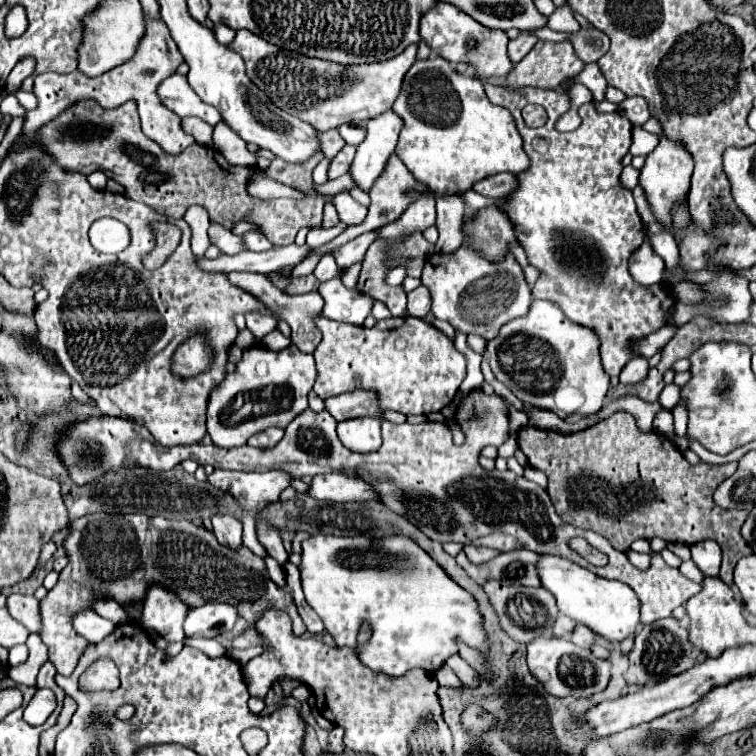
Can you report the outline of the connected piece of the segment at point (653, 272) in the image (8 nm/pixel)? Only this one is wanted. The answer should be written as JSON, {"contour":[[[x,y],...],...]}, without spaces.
{"contour":[[[647,241],[639,249],[635,249],[633,255],[629,257],[629,273],[633,281],[643,287],[659,283],[663,269],[665,269],[663,259],[655,255],[655,251],[649,247]]]}

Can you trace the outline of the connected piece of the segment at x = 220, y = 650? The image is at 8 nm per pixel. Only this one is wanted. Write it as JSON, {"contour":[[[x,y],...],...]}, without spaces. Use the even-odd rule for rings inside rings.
{"contour":[[[186,638],[184,646],[196,648],[209,657],[219,657],[225,654],[226,650],[214,639],[205,638]]]}

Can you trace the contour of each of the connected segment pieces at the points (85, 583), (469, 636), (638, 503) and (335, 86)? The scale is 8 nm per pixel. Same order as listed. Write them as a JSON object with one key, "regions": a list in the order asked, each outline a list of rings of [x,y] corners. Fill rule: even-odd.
{"regions":[[[[93,513],[71,523],[63,547],[69,563],[59,573],[57,585],[39,605],[43,617],[41,639],[49,647],[49,661],[53,661],[57,673],[65,677],[75,671],[79,657],[89,647],[89,641],[73,629],[73,617],[79,611],[91,609],[97,597],[113,597],[121,607],[143,603],[149,585],[169,589],[191,609],[207,601],[237,605],[237,613],[249,623],[255,623],[267,609],[281,609],[291,617],[293,633],[297,637],[305,633],[293,597],[289,597],[287,589],[277,587],[269,579],[259,555],[245,547],[229,549],[219,545],[209,529],[197,527],[191,521]],[[251,599],[255,601],[251,603]]],[[[313,535],[309,537],[307,541],[301,543],[301,563],[299,563],[299,573],[301,573],[301,583],[303,583],[303,593],[305,593],[305,599],[307,603],[313,607],[313,611],[323,619],[325,623],[325,629],[335,637],[337,645],[339,647],[351,647],[357,651],[359,659],[363,661],[363,665],[367,665],[369,669],[373,671],[379,671],[379,673],[385,673],[389,677],[401,677],[405,675],[409,669],[413,667],[421,667],[425,669],[427,673],[435,673],[443,661],[457,653],[457,645],[455,645],[455,639],[463,639],[471,649],[477,649],[477,651],[485,651],[487,649],[487,643],[485,643],[485,631],[483,631],[483,625],[481,625],[481,615],[477,613],[477,603],[473,601],[473,597],[469,593],[465,593],[449,575],[445,575],[445,571],[423,551],[419,549],[419,545],[415,545],[415,541],[409,541],[407,537],[389,537],[389,539],[383,539],[383,541],[367,541],[365,537],[335,537],[335,535]],[[367,623],[371,627],[371,643],[367,645],[359,645],[357,647],[357,633],[361,629],[361,625]]],[[[613,413],[609,419],[599,421],[597,425],[579,431],[579,433],[543,433],[535,427],[525,427],[519,433],[519,449],[525,453],[531,467],[543,471],[549,479],[547,493],[559,513],[559,517],[575,527],[591,529],[595,533],[601,533],[609,543],[625,551],[629,545],[639,537],[661,537],[665,541],[677,541],[677,543],[697,543],[703,539],[713,539],[723,549],[723,565],[721,565],[721,579],[733,587],[733,569],[741,557],[751,555],[749,545],[745,545],[745,539],[741,537],[739,529],[747,517],[747,511],[727,511],[715,505],[713,491],[737,469],[737,463],[725,463],[725,465],[711,465],[705,461],[699,461],[697,465],[691,465],[685,461],[683,453],[663,435],[657,433],[641,433],[635,425],[635,419],[629,413]]],[[[247,29],[237,31],[235,39],[227,47],[243,57],[247,77],[271,99],[273,105],[313,125],[321,133],[349,123],[349,117],[353,117],[353,121],[369,121],[389,111],[399,95],[405,73],[415,63],[417,53],[417,45],[409,45],[405,53],[389,61],[373,65],[351,65],[345,69],[343,65],[333,65],[331,61],[317,61],[301,57],[299,53],[277,49]]]]}

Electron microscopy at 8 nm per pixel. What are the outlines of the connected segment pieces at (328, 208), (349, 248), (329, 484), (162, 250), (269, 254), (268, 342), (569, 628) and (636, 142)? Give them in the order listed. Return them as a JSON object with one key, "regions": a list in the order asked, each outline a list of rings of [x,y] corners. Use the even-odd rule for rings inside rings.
{"regions":[[[[325,203],[325,209],[323,209],[323,221],[321,221],[321,227],[323,229],[329,229],[329,227],[335,227],[339,223],[339,217],[337,217],[337,211],[335,211],[335,205],[333,203]]],[[[365,233],[365,235],[359,235],[357,239],[349,241],[347,245],[339,247],[337,251],[333,251],[333,255],[335,255],[337,265],[341,267],[341,271],[347,271],[355,263],[363,263],[365,251],[367,251],[367,247],[373,241],[375,241],[375,233]]],[[[341,473],[315,475],[305,495],[317,501],[339,501],[339,503],[377,499],[377,493],[369,483]]],[[[153,223],[153,231],[155,231],[155,237],[157,237],[157,247],[143,261],[147,269],[161,267],[177,249],[177,245],[181,241],[181,231],[171,223]]],[[[287,245],[287,247],[273,247],[263,253],[253,253],[253,251],[243,251],[237,255],[221,255],[213,261],[209,259],[199,259],[199,265],[203,269],[213,269],[213,271],[253,271],[253,273],[271,273],[271,271],[281,271],[281,269],[295,269],[299,263],[307,259],[307,253],[311,251],[309,245]]],[[[273,330],[261,340],[261,344],[273,351],[280,351],[291,344],[291,339],[285,337],[278,330]]],[[[561,615],[561,617],[557,617],[557,621],[555,621],[555,625],[553,625],[553,635],[555,635],[555,637],[565,637],[565,639],[569,639],[571,633],[573,633],[573,629],[575,629],[575,621],[569,621],[569,617]]],[[[635,127],[633,129],[633,143],[631,143],[631,149],[629,153],[635,157],[635,155],[643,155],[647,157],[659,143],[659,135],[653,135],[653,133],[647,133],[645,129],[641,127]]]]}

